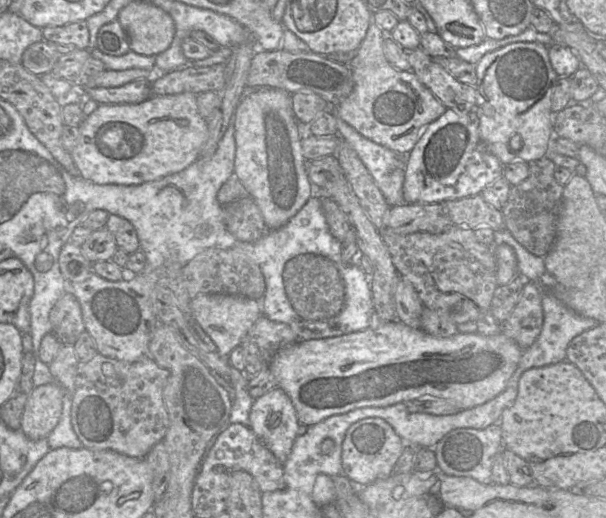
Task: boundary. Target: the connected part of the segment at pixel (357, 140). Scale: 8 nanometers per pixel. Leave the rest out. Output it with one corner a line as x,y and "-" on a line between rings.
340,118
336,120
337,134
361,159
388,205
406,204
403,199
406,161
409,153
396,153
362,136

